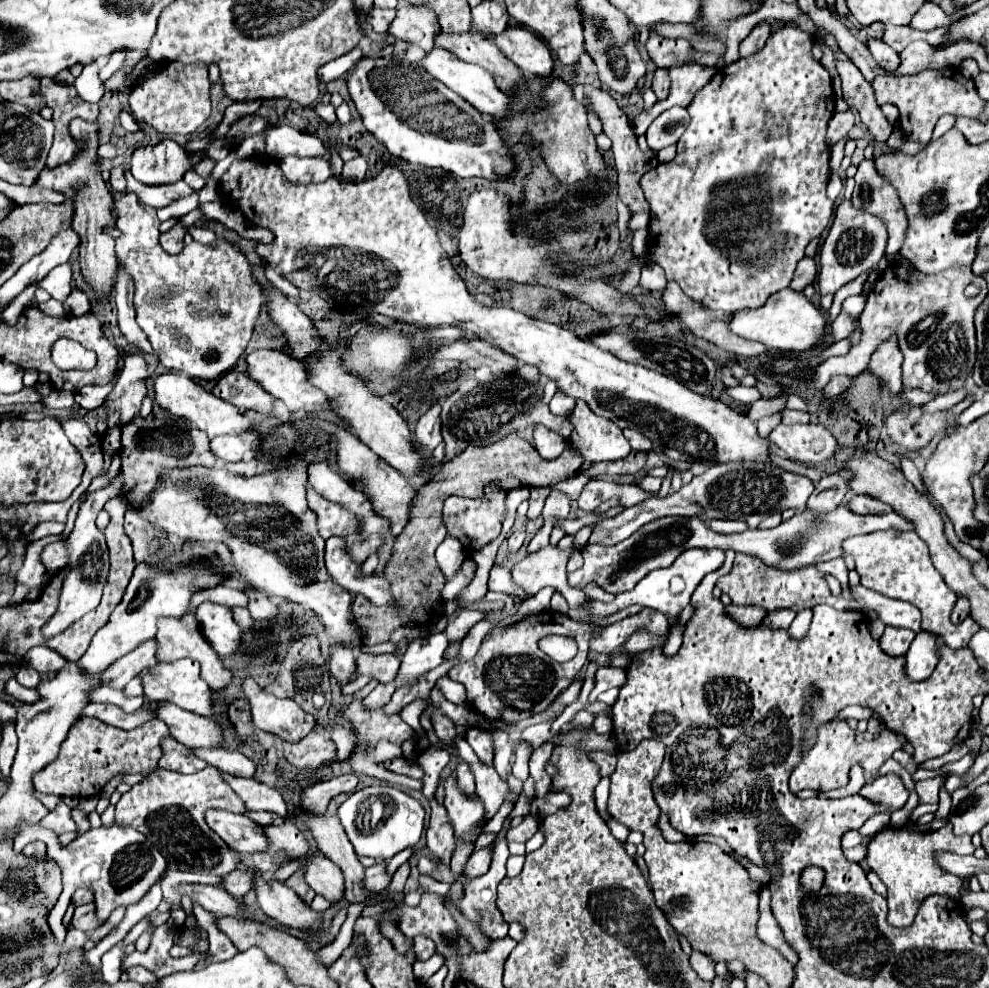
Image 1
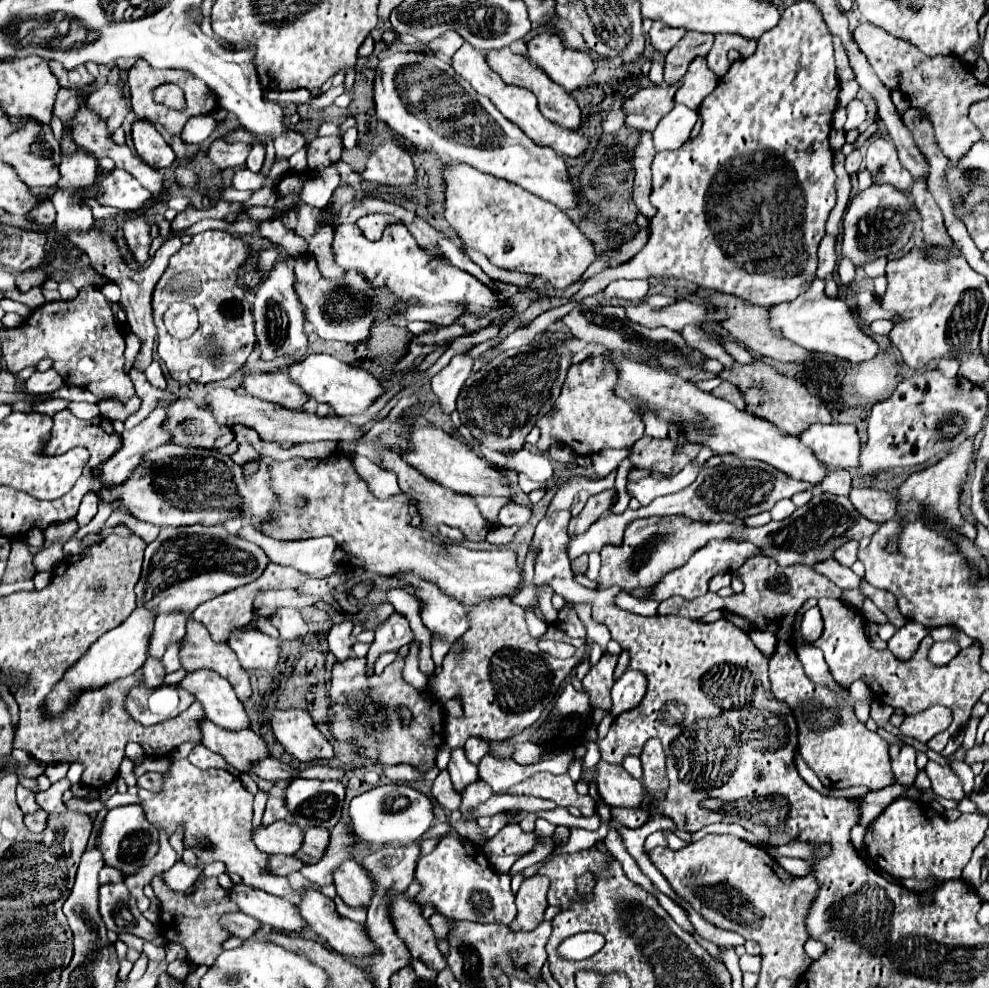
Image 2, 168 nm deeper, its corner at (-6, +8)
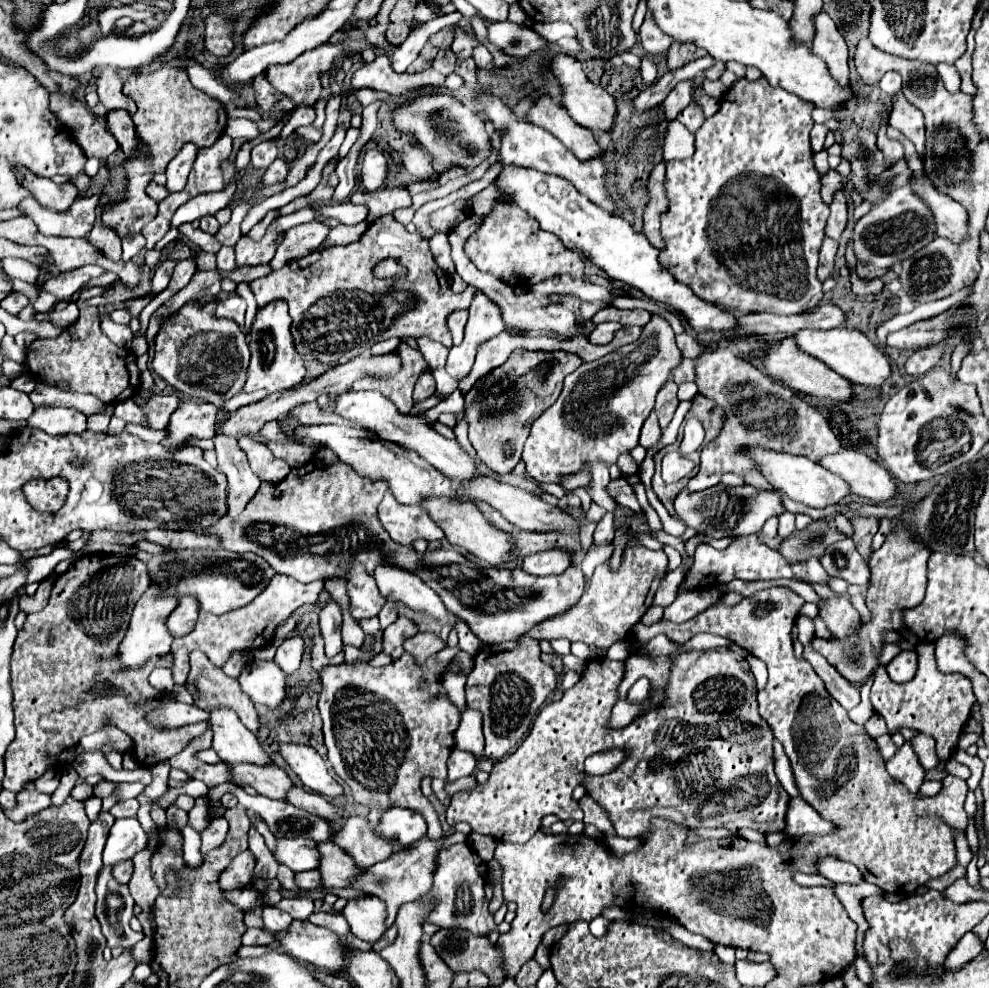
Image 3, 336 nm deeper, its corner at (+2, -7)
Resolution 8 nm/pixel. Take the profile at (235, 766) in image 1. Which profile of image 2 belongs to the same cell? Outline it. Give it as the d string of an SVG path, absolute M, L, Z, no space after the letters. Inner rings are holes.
M267 757L263 761L259 761L257 765L253 765L253 769L249 769L251 773L257 773L259 777L263 779L269 779L269 781L279 781L279 779L285 779L285 781L291 781L293 777L297 777L297 769L279 761L279 759L273 759L273 757Z

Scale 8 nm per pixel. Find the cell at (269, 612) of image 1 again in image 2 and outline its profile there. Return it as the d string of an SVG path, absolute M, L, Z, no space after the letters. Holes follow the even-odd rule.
M277 609L275 615L271 617L273 625L281 633L281 641L295 641L303 635L307 635L307 623L303 621L301 613L297 609Z

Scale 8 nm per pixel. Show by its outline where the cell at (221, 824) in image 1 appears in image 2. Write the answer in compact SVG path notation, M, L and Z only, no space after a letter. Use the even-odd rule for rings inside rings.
M275 821L269 827L261 825L251 837L253 843L267 855L279 855L279 853L293 855L297 853L297 849L301 849L303 831L287 821Z

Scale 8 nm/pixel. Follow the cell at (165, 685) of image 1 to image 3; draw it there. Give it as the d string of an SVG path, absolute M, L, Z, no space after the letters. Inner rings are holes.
M211 708L209 724L213 730L213 750L223 762L251 762L251 764L267 764L269 756L259 746L257 736L247 730L237 714L227 708Z

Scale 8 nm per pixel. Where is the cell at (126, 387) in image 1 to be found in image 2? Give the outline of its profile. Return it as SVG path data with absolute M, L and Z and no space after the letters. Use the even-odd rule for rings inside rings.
M89 229L85 233L71 233L65 243L59 243L55 249L67 249L67 247L79 247L87 253L89 257L89 263L91 263L91 269L95 269L97 273L109 277L109 279L121 287L121 301L119 301L119 307L127 313L127 323L129 323L129 329L141 339L141 351L139 355L135 357L135 363L133 367L137 371L145 371L151 363L151 353L153 353L153 343L155 343L155 337L157 337L157 327L153 323L153 311L149 309L149 303L151 303L151 297L153 297L153 289L161 277L161 273L167 269L167 263L169 263L169 257L173 253L177 253L181 249L181 237L169 237L161 247L159 251L155 253L155 257L151 259L149 267L145 265L139 273L131 270L125 265L125 259L123 255L119 253L119 247L115 243L115 237L109 235L109 233L103 233L103 231L97 231L97 229Z

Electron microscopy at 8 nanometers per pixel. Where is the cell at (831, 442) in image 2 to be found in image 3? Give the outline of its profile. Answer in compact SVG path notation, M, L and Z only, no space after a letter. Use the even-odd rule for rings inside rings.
M843 448L835 454L823 456L819 464L825 470L841 476L849 484L851 492L873 502L883 502L895 496L895 480L889 476L889 472L857 450Z

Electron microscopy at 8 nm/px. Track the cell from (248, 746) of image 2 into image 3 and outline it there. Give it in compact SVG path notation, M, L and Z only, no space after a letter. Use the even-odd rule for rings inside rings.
M229 764L229 772L231 772L231 780L237 786L251 786L255 788L259 794L273 798L273 800L285 800L285 792L293 786L293 782L289 780L289 776L271 764Z

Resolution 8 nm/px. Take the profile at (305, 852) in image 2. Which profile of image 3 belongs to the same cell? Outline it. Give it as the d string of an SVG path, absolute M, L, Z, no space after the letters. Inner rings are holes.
M331 842L317 844L317 852L319 852L317 872L321 874L321 886L325 888L345 888L351 884L353 876L361 872L353 868L353 860Z

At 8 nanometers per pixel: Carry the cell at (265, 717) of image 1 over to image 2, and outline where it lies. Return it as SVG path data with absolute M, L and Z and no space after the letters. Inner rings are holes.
M275 709L273 711L273 733L277 741L295 759L309 763L315 759L331 759L333 747L313 725L313 719L303 709Z

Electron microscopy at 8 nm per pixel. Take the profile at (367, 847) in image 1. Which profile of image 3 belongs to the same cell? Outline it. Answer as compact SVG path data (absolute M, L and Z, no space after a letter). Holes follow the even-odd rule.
M387 808L381 810L373 832L385 840L395 840L403 848L409 848L427 834L427 824L415 810Z

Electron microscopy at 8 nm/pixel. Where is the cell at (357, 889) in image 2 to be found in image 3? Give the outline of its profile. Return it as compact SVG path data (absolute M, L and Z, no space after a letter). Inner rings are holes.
M363 896L347 900L343 916L351 926L351 932L365 940L375 942L385 934L385 904L377 896Z

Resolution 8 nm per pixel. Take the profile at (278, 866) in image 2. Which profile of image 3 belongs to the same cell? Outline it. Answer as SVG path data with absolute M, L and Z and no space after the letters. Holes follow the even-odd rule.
M315 870L297 872L297 874L295 874L295 882L297 882L297 886L303 888L303 890L313 890L313 888L319 886L319 884L317 884L317 872L315 872Z

